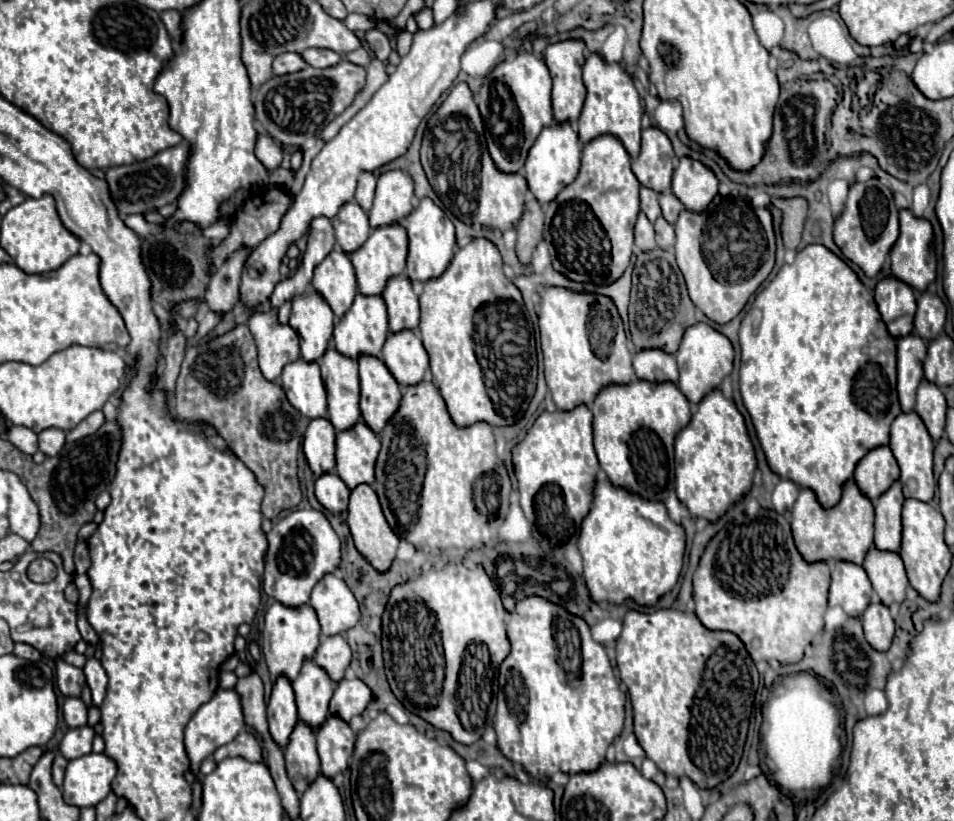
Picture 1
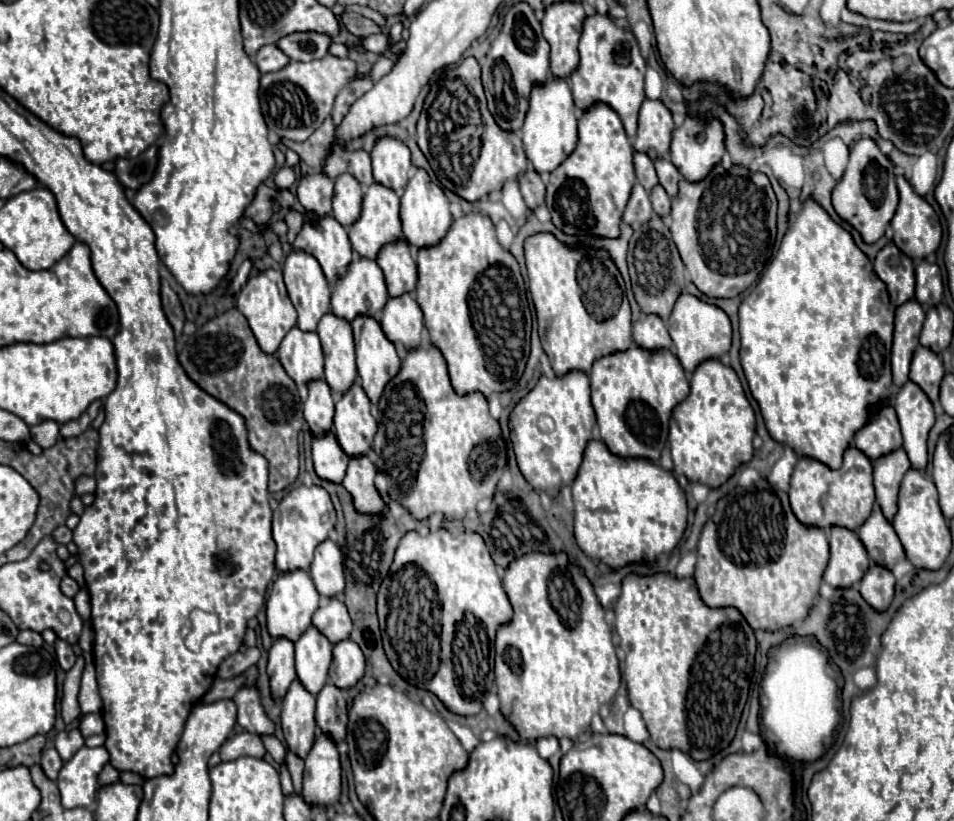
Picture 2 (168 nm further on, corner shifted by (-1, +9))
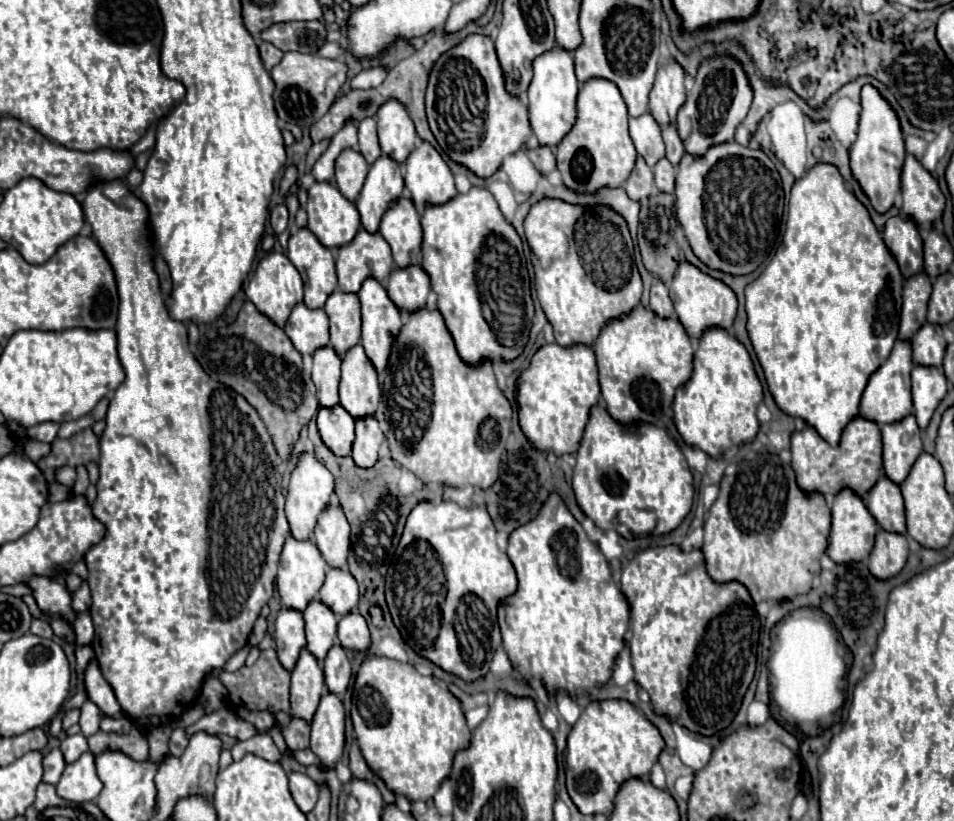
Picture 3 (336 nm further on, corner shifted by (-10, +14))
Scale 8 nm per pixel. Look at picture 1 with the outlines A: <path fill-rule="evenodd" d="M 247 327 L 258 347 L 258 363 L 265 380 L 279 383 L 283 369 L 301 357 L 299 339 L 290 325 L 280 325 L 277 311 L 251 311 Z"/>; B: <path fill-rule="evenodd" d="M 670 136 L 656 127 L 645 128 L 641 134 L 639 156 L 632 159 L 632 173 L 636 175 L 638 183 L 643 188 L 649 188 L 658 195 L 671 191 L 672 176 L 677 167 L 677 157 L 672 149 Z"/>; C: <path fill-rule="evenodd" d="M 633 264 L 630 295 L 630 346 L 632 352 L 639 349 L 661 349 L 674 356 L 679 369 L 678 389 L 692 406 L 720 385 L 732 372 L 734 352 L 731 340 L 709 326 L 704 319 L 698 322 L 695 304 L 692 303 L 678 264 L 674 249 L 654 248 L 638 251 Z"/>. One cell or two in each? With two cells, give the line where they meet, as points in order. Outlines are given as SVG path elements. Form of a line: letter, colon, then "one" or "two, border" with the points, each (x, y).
A: one
B: one
C: two, border (699, 323), (691, 325), (683, 333), (678, 349), (672, 354)

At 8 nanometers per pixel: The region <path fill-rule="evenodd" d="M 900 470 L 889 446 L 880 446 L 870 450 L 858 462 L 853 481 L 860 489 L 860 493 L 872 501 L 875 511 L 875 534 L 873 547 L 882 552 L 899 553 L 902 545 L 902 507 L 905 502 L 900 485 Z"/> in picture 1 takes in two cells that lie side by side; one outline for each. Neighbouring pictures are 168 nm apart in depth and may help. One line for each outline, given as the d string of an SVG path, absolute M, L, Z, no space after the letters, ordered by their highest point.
M880 446L870 450L858 462L853 481L860 489L860 493L868 500L878 500L894 482L899 481L900 470L889 446Z
M900 481L873 502L875 534L873 547L882 552L899 553L902 545L902 507L905 502Z

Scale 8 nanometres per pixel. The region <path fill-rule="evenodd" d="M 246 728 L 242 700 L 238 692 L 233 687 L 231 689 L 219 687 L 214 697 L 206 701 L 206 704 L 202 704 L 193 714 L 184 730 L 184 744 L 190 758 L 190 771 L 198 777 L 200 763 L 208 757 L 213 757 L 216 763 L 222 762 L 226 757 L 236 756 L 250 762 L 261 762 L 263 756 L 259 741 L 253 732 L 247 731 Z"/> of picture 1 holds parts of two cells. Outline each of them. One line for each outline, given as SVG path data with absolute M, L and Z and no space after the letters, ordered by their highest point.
M232 687L231 689L218 688L206 704L202 704L200 708L193 714L192 719L188 722L184 730L186 745L186 753L190 758L190 771L198 777L199 766L202 760L212 757L212 754L224 744L232 742L240 732L247 728L244 721L244 711L242 709L242 700L238 692Z
M242 731L232 742L216 748L212 754L213 760L216 763L220 763L226 757L241 756L241 758L250 762L261 762L263 756L261 746L258 742L253 732Z

